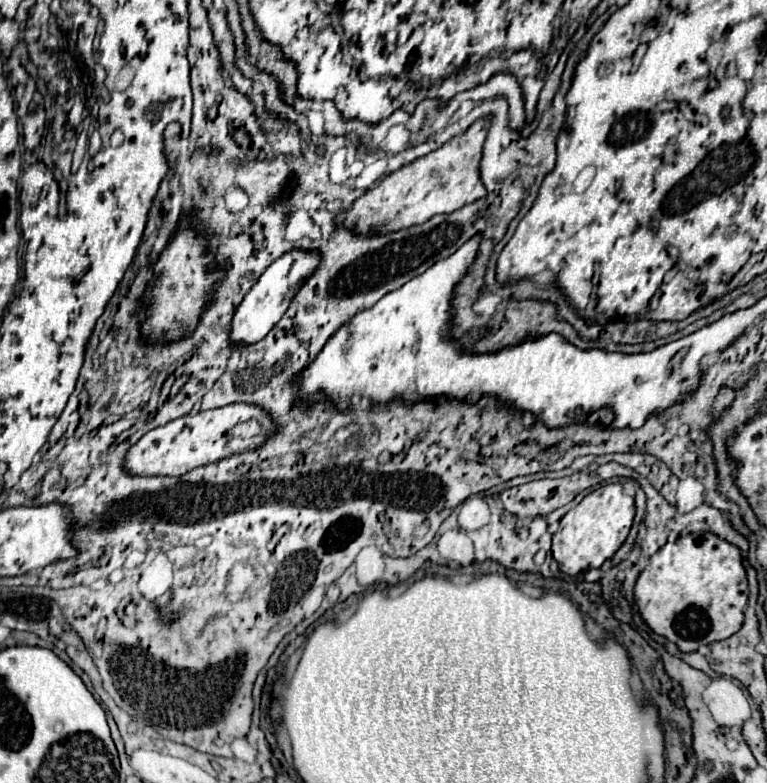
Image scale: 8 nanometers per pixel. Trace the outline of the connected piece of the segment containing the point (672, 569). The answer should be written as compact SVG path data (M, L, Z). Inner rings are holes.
M690 533L678 537L674 543L666 543L652 557L648 567L640 573L634 587L634 601L638 605L640 617L646 625L674 643L680 651L696 651L700 645L710 645L734 635L744 617L744 607L748 601L748 579L742 567L740 549L726 543L714 533Z

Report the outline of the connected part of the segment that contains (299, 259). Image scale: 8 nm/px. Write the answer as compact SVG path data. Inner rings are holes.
M290 249L282 257L278 257L256 281L256 285L248 291L242 305L238 307L232 321L232 341L234 343L256 343L268 335L268 331L282 319L292 297L304 285L306 277L310 277L322 261L322 253L318 249Z

